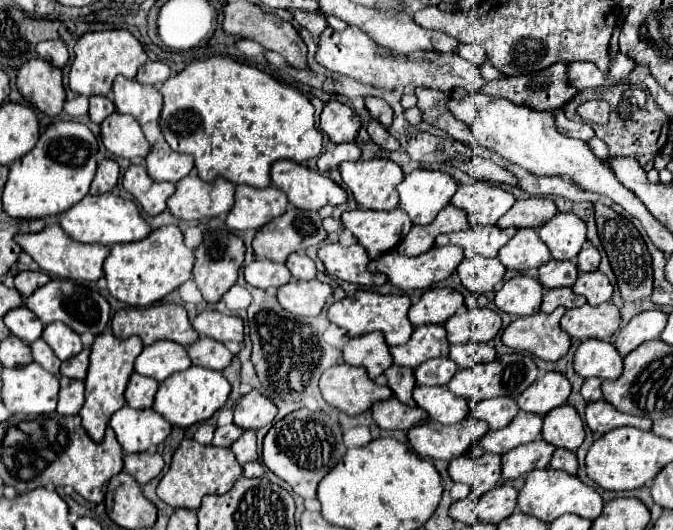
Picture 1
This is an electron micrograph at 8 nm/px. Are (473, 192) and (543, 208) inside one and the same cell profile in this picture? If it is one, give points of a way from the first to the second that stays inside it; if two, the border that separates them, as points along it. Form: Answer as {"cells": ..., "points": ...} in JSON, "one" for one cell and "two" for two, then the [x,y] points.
{"cells":"two","points":[[496,225],[498,219],[508,213],[512,205],[517,201]]}

